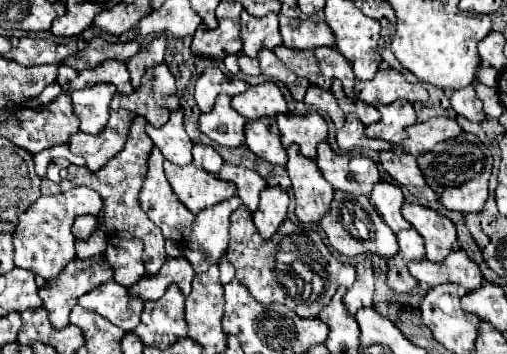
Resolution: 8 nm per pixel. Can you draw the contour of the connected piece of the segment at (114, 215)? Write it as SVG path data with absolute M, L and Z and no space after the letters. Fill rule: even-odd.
M137 116L133 120L125 148L115 158L111 158L99 172L91 172L85 166L73 166L71 164L67 168L67 178L63 178L59 184L51 182L49 178L43 178L41 194L57 194L59 190L67 190L67 188L75 188L75 186L87 186L87 188L99 192L101 198L105 200L105 216L103 216L103 226L99 226L99 230L103 230L107 236L141 238L143 244L145 244L145 252L143 252L145 270L149 274L155 274L163 266L167 254L165 254L165 246L163 246L165 244L163 234L159 232L159 228L155 224L151 224L151 220L147 220L145 212L139 206L139 192L141 192L141 186L143 186L143 178L147 176L149 154L153 150L151 138L145 132L145 124L147 124L147 120L143 116Z

